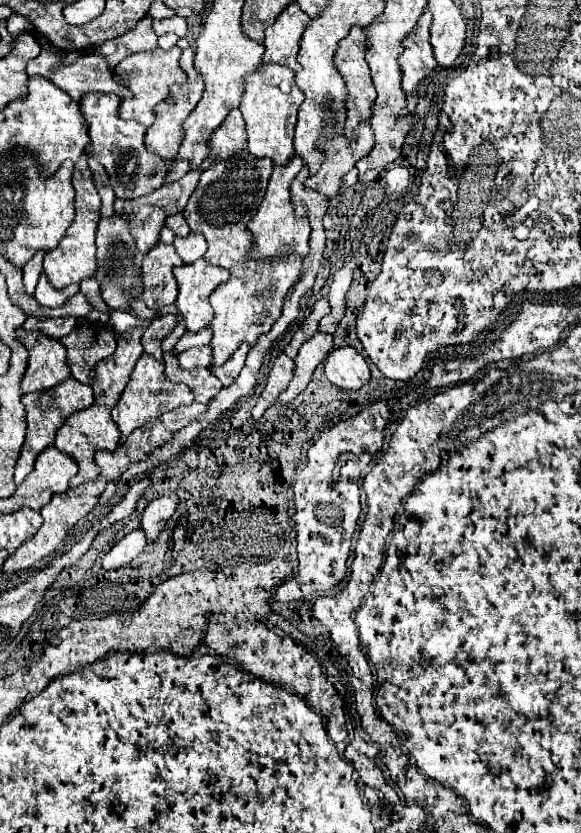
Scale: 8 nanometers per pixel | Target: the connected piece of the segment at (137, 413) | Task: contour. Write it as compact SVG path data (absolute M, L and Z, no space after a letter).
M142 354L134 372L130 374L130 382L126 384L118 404L112 408L112 420L118 424L122 434L120 442L124 442L128 434L132 434L132 430L144 426L152 418L158 418L168 410L174 410L178 406L188 406L192 402L194 398L184 384L174 384L164 376L164 362L154 360L150 354Z

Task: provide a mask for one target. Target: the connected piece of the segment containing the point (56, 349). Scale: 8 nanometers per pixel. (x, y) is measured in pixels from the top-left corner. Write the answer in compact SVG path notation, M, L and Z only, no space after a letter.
M18 328L18 338L22 338L30 352L28 368L22 380L24 394L48 390L72 376L66 364L66 348L60 340L54 340L36 330L26 332L24 328Z

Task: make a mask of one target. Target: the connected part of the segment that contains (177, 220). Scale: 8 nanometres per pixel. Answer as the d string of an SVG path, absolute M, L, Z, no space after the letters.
M172 214L166 218L166 226L176 234L176 236L188 236L190 234L190 228L188 228L188 222L184 220L182 214Z

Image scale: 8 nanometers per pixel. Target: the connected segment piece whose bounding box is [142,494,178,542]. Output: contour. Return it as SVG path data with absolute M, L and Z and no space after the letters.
M176 494L156 498L156 500L152 500L146 506L146 510L142 514L142 528L144 528L146 538L150 542L156 540L156 536L160 534L160 530L166 526L168 518L176 512L176 506L178 506L178 496Z

